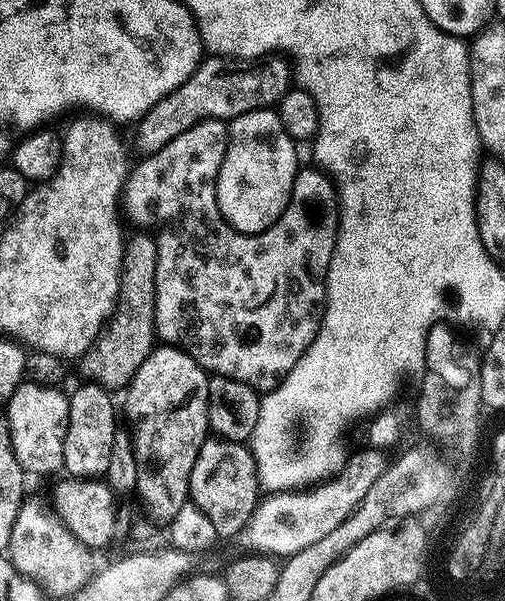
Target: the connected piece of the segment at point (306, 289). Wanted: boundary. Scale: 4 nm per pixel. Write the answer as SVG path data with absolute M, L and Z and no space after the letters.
M202 121L189 131L181 131L177 139L165 143L161 151L148 153L142 158L139 166L132 168L126 181L123 182L123 196L121 209L126 220L132 221L135 227L143 231L150 231L157 243L157 271L155 272L155 336L164 345L173 345L177 349L184 349L187 354L207 370L208 374L216 377L237 379L256 391L270 391L283 380L283 377L293 371L297 359L305 355L305 351L313 343L319 330L319 321L323 318L323 311L327 303L327 272L335 254L335 244L339 234L339 191L335 182L324 170L318 167L300 168L295 176L295 191L293 200L285 207L275 225L269 226L263 233L242 233L233 228L223 218L217 203L217 175L221 171L223 156L227 150L227 131L229 125L226 121Z

